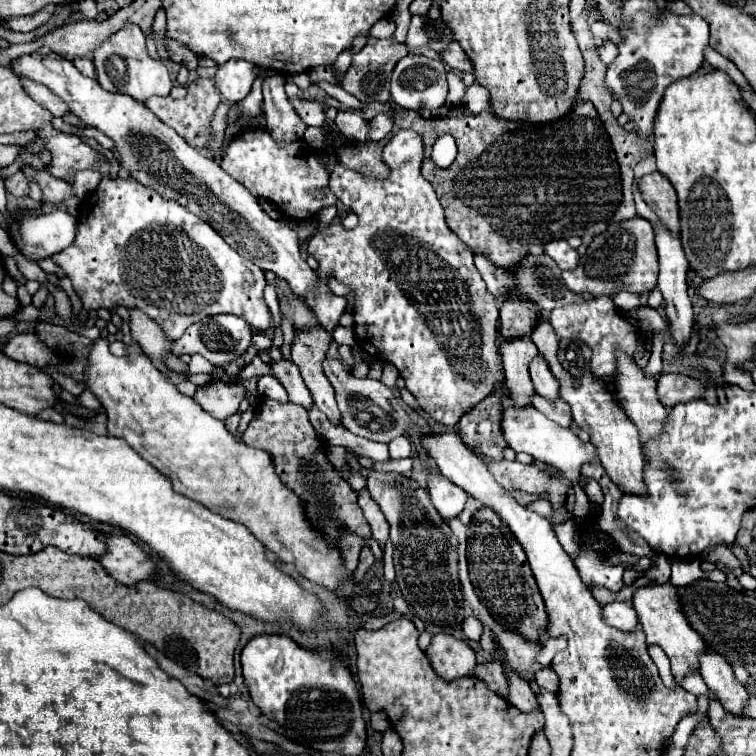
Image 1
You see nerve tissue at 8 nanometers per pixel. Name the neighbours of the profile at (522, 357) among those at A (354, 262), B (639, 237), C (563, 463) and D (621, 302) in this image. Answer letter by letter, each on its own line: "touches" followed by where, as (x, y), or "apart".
A: touches (500, 358)
B: apart
C: touches (518, 407)
D: apart

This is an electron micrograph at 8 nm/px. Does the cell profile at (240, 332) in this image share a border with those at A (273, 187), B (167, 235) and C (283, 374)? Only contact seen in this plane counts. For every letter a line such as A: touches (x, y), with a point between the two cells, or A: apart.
A: apart
B: touches (216, 315)
C: apart

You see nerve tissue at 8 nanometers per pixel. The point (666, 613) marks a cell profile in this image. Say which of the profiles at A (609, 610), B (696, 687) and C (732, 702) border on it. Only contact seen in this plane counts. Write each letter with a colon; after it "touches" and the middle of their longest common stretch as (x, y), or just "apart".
A: touches (635, 613)
B: touches (687, 676)
C: touches (699, 661)

